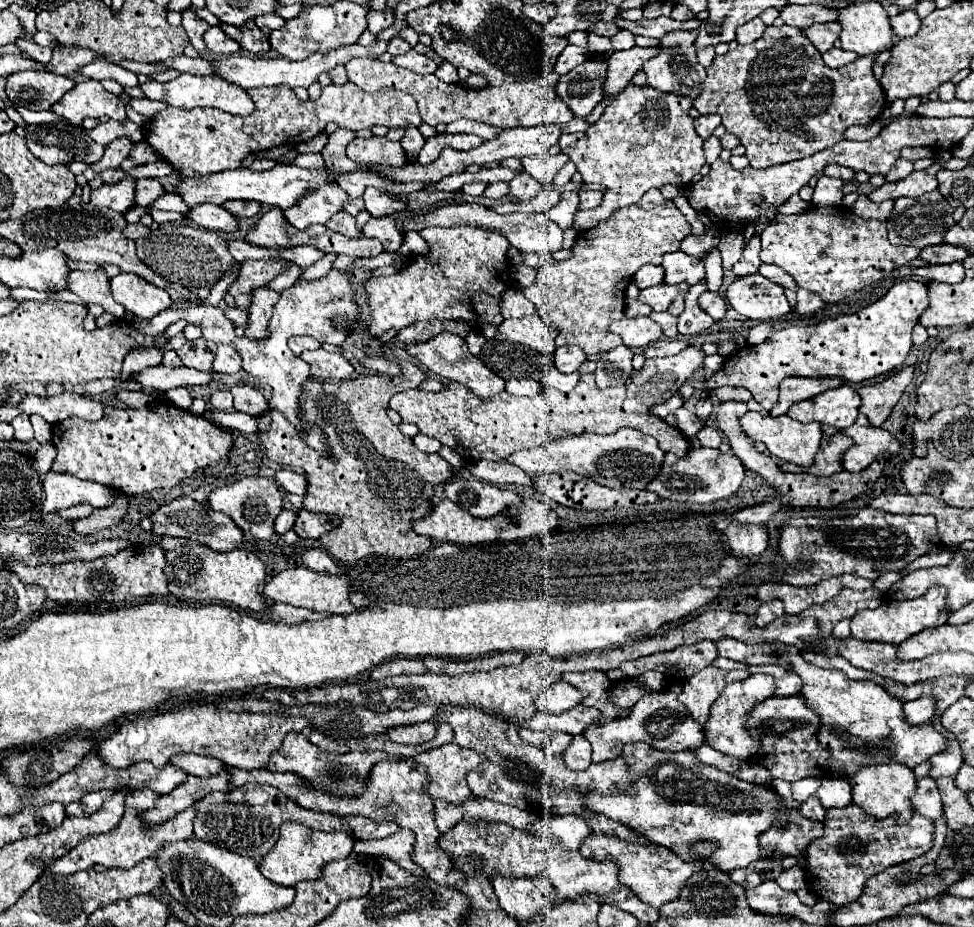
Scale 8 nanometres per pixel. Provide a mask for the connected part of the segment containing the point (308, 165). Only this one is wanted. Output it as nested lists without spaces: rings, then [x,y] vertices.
[[[320,153],[299,154],[291,164],[306,169],[319,169],[325,166]]]

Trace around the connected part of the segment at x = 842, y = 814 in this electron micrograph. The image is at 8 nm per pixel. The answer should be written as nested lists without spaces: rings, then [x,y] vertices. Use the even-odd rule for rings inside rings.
[[[852,804],[842,810],[834,808],[828,810],[828,816],[824,820],[824,836],[808,846],[806,882],[816,896],[826,898],[836,906],[846,906],[862,894],[870,876],[886,870],[888,866],[918,858],[932,846],[934,822],[922,818],[918,812],[914,812],[906,826],[894,826],[894,818],[878,822],[876,818],[864,816],[864,810]]]

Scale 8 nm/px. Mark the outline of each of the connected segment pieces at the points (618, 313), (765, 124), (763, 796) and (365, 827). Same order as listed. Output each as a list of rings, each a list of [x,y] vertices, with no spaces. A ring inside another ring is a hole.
[[[648,190],[646,196],[626,208],[620,208],[616,214],[612,214],[610,220],[600,222],[592,230],[578,232],[578,238],[572,246],[572,258],[560,260],[554,264],[542,264],[536,268],[536,280],[532,286],[524,288],[524,296],[534,302],[540,310],[546,310],[548,322],[558,328],[556,346],[580,346],[586,354],[602,354],[610,352],[612,348],[622,344],[622,338],[616,334],[610,334],[608,326],[612,320],[618,320],[624,316],[624,290],[636,270],[642,264],[660,264],[662,256],[666,252],[676,252],[680,248],[682,238],[686,238],[692,232],[688,220],[684,214],[674,206],[672,200],[666,200],[660,190]]]
[[[786,24],[780,28],[768,26],[762,38],[756,42],[728,50],[712,60],[712,64],[706,68],[708,76],[702,86],[702,94],[694,100],[694,108],[700,114],[722,116],[722,126],[740,138],[752,168],[768,168],[790,160],[808,158],[842,140],[842,132],[848,126],[872,122],[884,110],[886,96],[882,94],[880,82],[872,74],[874,60],[876,56],[860,56],[850,66],[834,70],[822,62],[820,52],[810,44],[800,28]]]
[[[630,742],[624,748],[626,762],[640,774],[636,790],[614,792],[614,796],[588,792],[582,798],[586,798],[590,810],[632,826],[646,834],[654,844],[674,850],[674,854],[686,862],[698,858],[690,852],[692,842],[714,840],[718,848],[710,860],[724,872],[746,868],[748,864],[774,854],[758,842],[760,834],[770,830],[774,814],[782,804],[782,798],[772,788],[738,780],[728,772],[702,764],[690,750],[660,752],[646,746],[646,742]]]
[[[246,784],[242,788],[236,788],[232,792],[214,792],[214,794],[208,794],[206,798],[198,800],[194,804],[198,808],[198,814],[196,814],[196,820],[194,820],[194,838],[196,840],[208,840],[216,846],[222,846],[226,850],[232,850],[232,852],[238,852],[240,856],[250,856],[254,858],[256,862],[260,862],[268,852],[270,848],[278,842],[278,832],[280,832],[280,824],[290,820],[290,822],[300,822],[312,830],[324,830],[324,832],[346,832],[350,834],[352,832],[352,838],[354,840],[372,840],[372,838],[386,838],[394,832],[398,832],[398,826],[394,822],[374,822],[374,820],[366,820],[362,816],[334,816],[334,814],[324,814],[324,812],[314,812],[314,810],[306,810],[302,806],[298,806],[296,802],[292,802],[286,794],[282,794],[278,788],[272,788],[272,786],[262,786],[262,784]]]

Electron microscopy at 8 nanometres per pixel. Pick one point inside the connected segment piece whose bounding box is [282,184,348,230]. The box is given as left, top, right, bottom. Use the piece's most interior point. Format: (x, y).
(317, 208)

